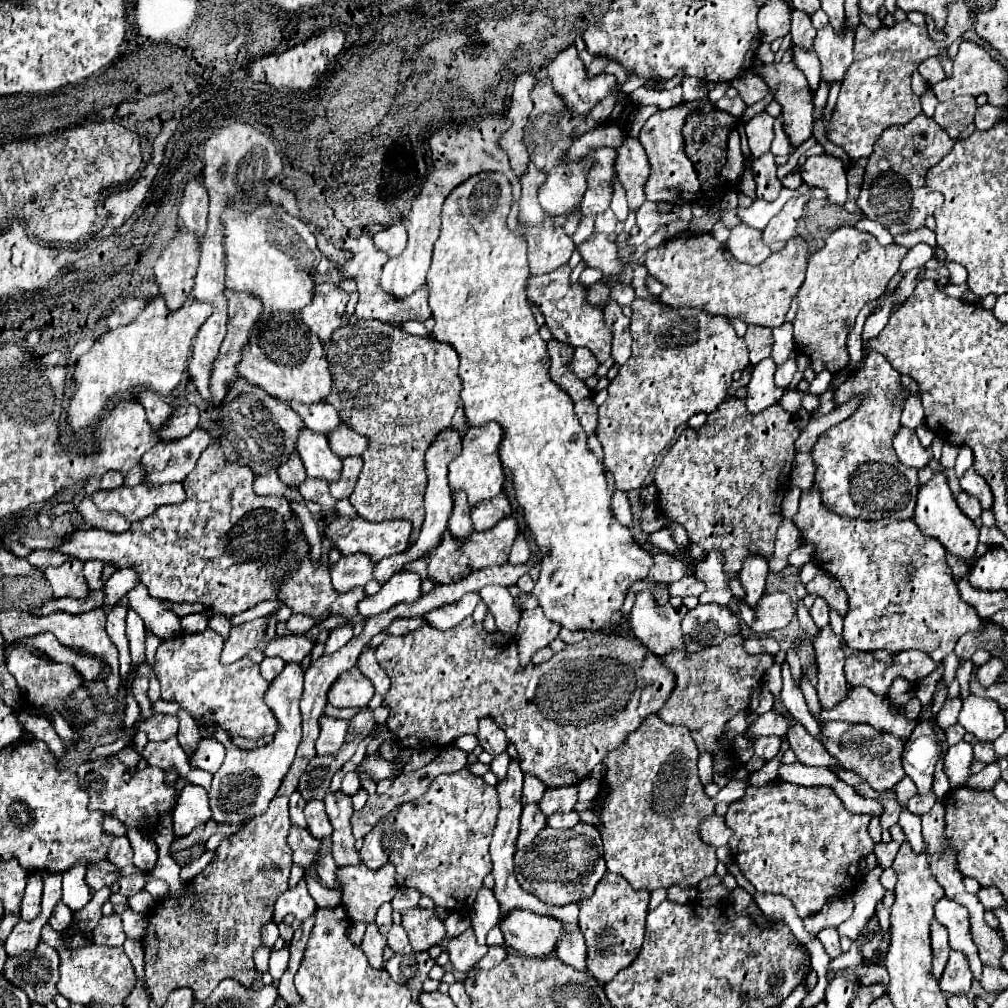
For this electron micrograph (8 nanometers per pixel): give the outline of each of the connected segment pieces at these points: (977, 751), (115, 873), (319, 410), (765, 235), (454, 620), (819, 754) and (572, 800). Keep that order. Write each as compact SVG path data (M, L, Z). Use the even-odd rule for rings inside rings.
M974 743L974 761L980 761L980 763L992 763L994 761L994 749L992 749L992 743Z
M106 861L106 863L102 863L100 867L96 867L94 865L94 869L88 869L86 871L86 883L94 889L94 891L98 891L98 889L102 889L102 887L110 887L112 883L116 883L118 879L120 879L120 869L114 865L114 863L110 863L110 861Z
M328 403L322 405L290 405L306 423L308 429L328 435L330 431L334 431L342 421L338 417L338 411L334 407L330 407Z
M804 195L804 197L796 197L796 199L790 199L782 211L778 215L774 215L770 219L770 223L764 227L762 231L762 241L766 245L772 245L774 241L788 241L792 235L796 235L796 223L798 219L802 217L802 205L806 205L810 197Z
M470 593L450 605L442 605L430 613L424 615L424 619L436 627L436 629L452 629L456 625L460 625L460 621L464 621L466 617L470 617L476 609L476 605L480 603L478 593Z
M796 723L788 731L788 743L800 763L814 765L814 767L828 767L832 773L842 771L838 759L830 759L830 753L824 749L824 745L818 739L814 739L800 723Z
M566 785L566 789L548 789L538 805L546 817L554 813L570 813L576 805L576 787Z

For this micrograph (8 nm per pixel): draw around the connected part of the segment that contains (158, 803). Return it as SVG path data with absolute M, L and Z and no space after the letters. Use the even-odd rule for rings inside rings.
M110 755L104 759L82 763L76 777L78 785L82 785L82 791L90 795L90 809L100 809L118 817L126 829L136 827L136 823L146 823L146 819L150 819L152 823L162 823L164 815L174 811L176 805L176 789L166 781L166 773L158 767L148 767L142 771L136 769L130 775L130 781L126 781L124 765L114 755Z

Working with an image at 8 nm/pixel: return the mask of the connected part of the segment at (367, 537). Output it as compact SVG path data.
M336 517L336 519L332 519L332 521L326 525L324 531L326 531L328 539L330 539L344 555L362 551L362 553L370 553L370 557L374 557L376 563L378 563L380 559L384 559L384 557L398 555L398 553L406 551L406 549L412 545L412 537L410 537L410 533L412 533L412 523L410 523L410 521L404 521L404 519L372 523L372 521L366 521L366 519L362 519L362 517L356 517L356 519Z

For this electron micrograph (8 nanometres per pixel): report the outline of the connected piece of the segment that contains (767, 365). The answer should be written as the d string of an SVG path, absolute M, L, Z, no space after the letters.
M762 359L758 365L752 367L752 377L746 385L746 409L750 415L756 415L758 411L778 403L784 389L774 385L774 371L776 365L772 359Z

